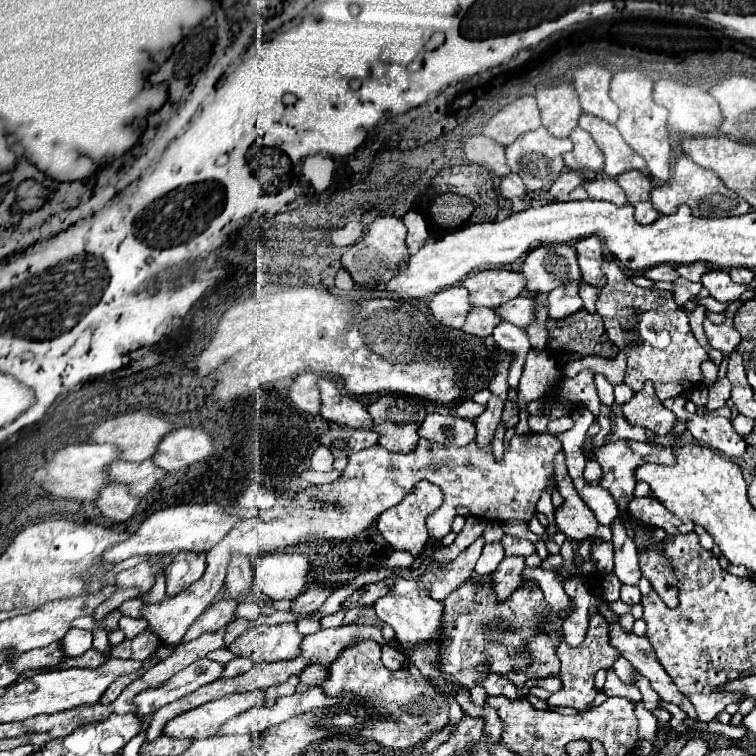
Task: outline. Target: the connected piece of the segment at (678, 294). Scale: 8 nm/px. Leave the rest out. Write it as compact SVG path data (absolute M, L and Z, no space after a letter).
M678 278L674 280L674 300L678 302L678 306L684 306L684 302L696 296L700 288L702 288L700 282L686 282L686 278Z

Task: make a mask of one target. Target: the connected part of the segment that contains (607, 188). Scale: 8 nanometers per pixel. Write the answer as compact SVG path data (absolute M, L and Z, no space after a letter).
M612 178L588 180L588 182L584 182L584 188L586 188L588 196L594 198L594 200L606 200L606 202L612 202L616 206L624 206L626 204L624 190Z

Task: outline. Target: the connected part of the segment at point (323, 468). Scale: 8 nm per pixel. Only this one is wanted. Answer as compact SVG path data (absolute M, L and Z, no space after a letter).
M318 446L314 456L310 458L312 470L316 470L316 472L330 472L332 464L334 464L334 456L330 454L330 450L326 446Z

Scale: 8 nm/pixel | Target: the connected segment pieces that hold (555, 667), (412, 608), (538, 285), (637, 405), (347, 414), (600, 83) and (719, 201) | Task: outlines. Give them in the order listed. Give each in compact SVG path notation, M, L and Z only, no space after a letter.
M536 636L530 640L530 652L534 656L534 662L528 670L522 672L510 672L508 678L518 686L518 690L528 696L528 688L524 688L524 682L528 678L546 678L546 676L558 676L560 672L560 660L556 656L556 644L548 636Z
M434 562L432 566L428 566L428 570L424 574L420 574L418 578L414 580L396 580L396 584L390 588L390 592L376 600L376 614L382 622L386 622L388 626L394 628L396 632L396 642L402 646L406 658L410 664L414 664L426 678L430 678L432 686L444 694L444 696L450 696L454 694L454 700L460 704L460 708L464 710L464 714L468 714L470 718L482 718L484 720L484 736L486 736L486 744L488 748L492 748L494 744L500 744L502 742L502 720L498 718L498 712L490 706L478 706L472 702L470 698L470 690L462 684L452 684L444 678L442 670L440 670L440 654L442 654L442 630L444 630L444 624L442 624L442 618L444 618L444 602L442 600L432 600L430 598L430 588L424 588L420 586L420 578L426 576L426 574L438 574L440 570L444 570L446 564L440 564L440 562Z
M540 246L528 254L522 264L526 290L548 294L566 282L580 282L576 250L572 246Z
M646 382L644 388L622 406L622 414L628 418L630 424L648 428L658 436L666 436L672 430L672 424L676 422L674 412L668 410L654 394L652 382Z
M326 378L320 382L320 390L322 390L320 414L328 422L334 422L346 428L364 428L364 430L372 428L372 418L366 406L354 396L344 394L340 382Z
M586 64L574 74L574 88L580 96L582 112L594 114L610 124L616 124L618 120L618 106L608 96L612 74L598 66L598 64Z
M682 156L676 160L674 176L672 180L668 180L668 190L666 190L666 182L658 186L656 190L652 190L652 204L660 214L674 214L674 210L678 210L680 204L688 204L694 216L706 216L706 218L740 216L752 210L752 206L744 198L734 194L730 188L726 188L726 184L712 170L700 168L688 156Z

